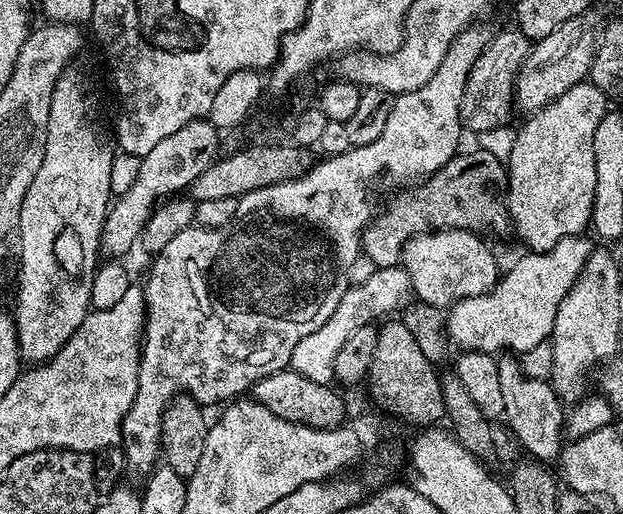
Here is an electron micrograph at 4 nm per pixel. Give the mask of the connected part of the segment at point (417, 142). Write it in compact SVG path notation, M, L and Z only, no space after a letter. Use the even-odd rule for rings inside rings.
M468 30L463 32L451 43L445 58L441 58L441 66L437 66L437 70L433 70L433 78L429 78L420 89L395 96L393 110L389 114L389 122L385 122L385 130L381 130L381 138L377 138L377 142L369 142L369 146L361 146L360 148L351 147L350 150L343 152L340 156L327 156L323 158L323 161L320 159L318 162L313 163L303 176L295 177L289 181L277 182L276 184L265 186L263 189L255 189L251 193L243 194L239 197L239 205L235 215L238 222L229 226L221 226L220 228L192 226L181 230L181 234L177 234L177 238L173 238L169 242L169 246L162 248L152 259L155 261L151 264L151 273L147 276L147 284L144 283L142 285L143 297L147 303L147 321L143 323L143 349L139 352L137 398L133 402L133 406L129 408L129 414L125 414L123 419L121 447L127 456L126 471L130 475L132 472L133 475L143 478L156 467L157 461L161 456L159 435L161 434L163 412L176 396L186 394L194 398L201 406L219 403L219 405L222 405L224 402L234 401L236 398L242 397L248 390L251 390L259 379L286 369L291 362L293 346L297 346L297 342L301 342L301 338L313 334L313 330L325 326L327 316L323 314L315 316L319 312L319 307L323 304L323 299L327 296L327 248L325 245L319 244L319 240L331 240L331 297L329 298L329 304L331 308L336 308L341 303L341 298L347 293L349 273L353 262L361 254L363 231L367 229L368 224L374 221L380 211L381 203L379 204L379 199L386 192L392 191L391 193L394 193L404 186L414 185L416 182L431 176L441 166L447 165L455 155L458 155L461 148L461 145L459 145L461 134L463 135L460 106L465 94L465 86L469 82L469 74L473 70L477 58L481 58L489 39L488 33L475 31ZM251 220L299 220L299 236L294 236L283 224L271 224L268 228L258 228Z

